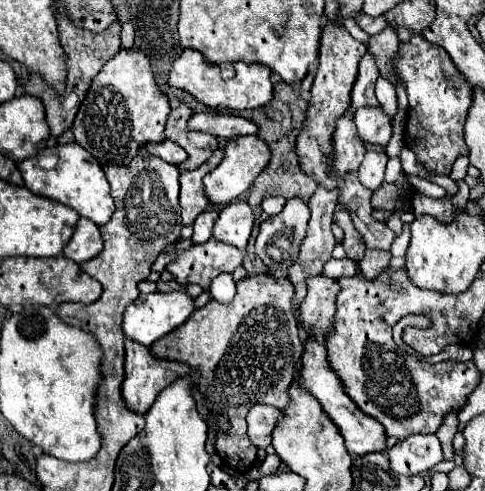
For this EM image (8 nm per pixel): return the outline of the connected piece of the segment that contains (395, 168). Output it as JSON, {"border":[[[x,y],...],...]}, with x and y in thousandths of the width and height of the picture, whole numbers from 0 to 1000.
{"border":[[[800,324],[800,340],[796,340],[796,360],[792,369],[800,373],[812,373],[829,352],[829,340],[825,340],[825,324]]]}

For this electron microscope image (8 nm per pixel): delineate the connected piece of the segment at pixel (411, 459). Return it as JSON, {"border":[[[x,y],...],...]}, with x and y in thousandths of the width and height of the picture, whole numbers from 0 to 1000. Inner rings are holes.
{"border":[[[895,882],[849,886],[800,914],[804,951],[825,967],[862,967],[911,939],[907,898]]]}

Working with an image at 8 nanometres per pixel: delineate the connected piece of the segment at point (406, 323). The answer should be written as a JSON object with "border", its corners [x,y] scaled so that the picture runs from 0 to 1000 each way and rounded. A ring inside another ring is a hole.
{"border":[[[837,642],[837,646],[829,646],[829,650],[812,662],[812,695],[816,695],[816,703],[821,703],[823,711],[870,731],[858,715],[829,695],[829,674],[833,674],[833,666],[866,666],[866,670],[882,670],[882,666],[891,666],[891,654],[887,654],[878,642]]]}

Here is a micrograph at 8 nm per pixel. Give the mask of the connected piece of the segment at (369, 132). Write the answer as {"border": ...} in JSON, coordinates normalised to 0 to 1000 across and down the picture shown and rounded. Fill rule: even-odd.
{"border":[[[751,218],[730,230],[730,251],[738,259],[738,279],[751,291],[767,295],[796,295],[808,279],[808,251],[804,242],[788,230],[784,218]]]}

